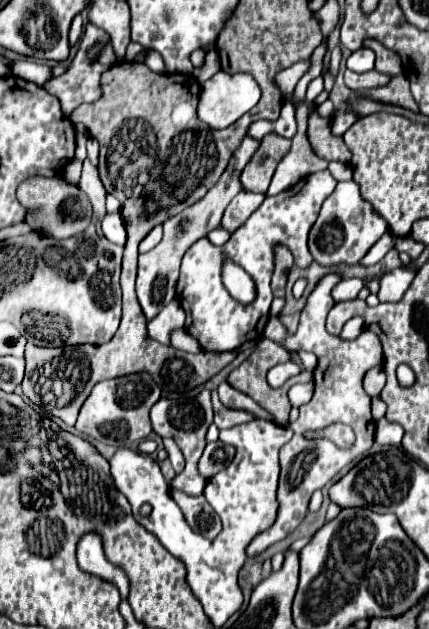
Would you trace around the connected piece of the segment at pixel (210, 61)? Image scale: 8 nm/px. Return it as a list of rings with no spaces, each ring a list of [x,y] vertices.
[[[210,50],[210,52],[206,52],[206,56],[204,56],[204,64],[202,64],[200,68],[194,68],[194,78],[196,78],[198,82],[204,82],[204,80],[212,78],[218,70],[220,70],[218,52],[216,52],[216,50]]]

